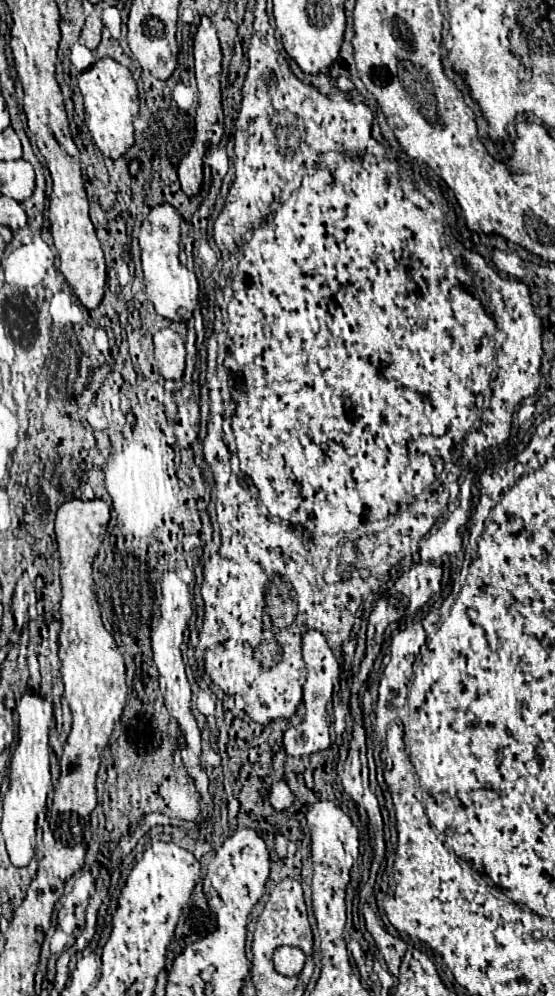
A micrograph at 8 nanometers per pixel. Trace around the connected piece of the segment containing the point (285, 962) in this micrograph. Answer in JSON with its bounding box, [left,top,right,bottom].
[274,947,304,975]

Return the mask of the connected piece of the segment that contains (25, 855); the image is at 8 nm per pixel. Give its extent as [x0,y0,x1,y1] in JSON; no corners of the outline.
[2,691,52,867]

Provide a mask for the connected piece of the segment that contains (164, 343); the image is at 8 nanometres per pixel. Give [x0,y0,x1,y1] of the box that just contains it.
[154,329,184,379]

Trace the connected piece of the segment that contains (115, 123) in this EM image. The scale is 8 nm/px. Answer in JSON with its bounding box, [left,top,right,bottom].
[78,57,138,159]

